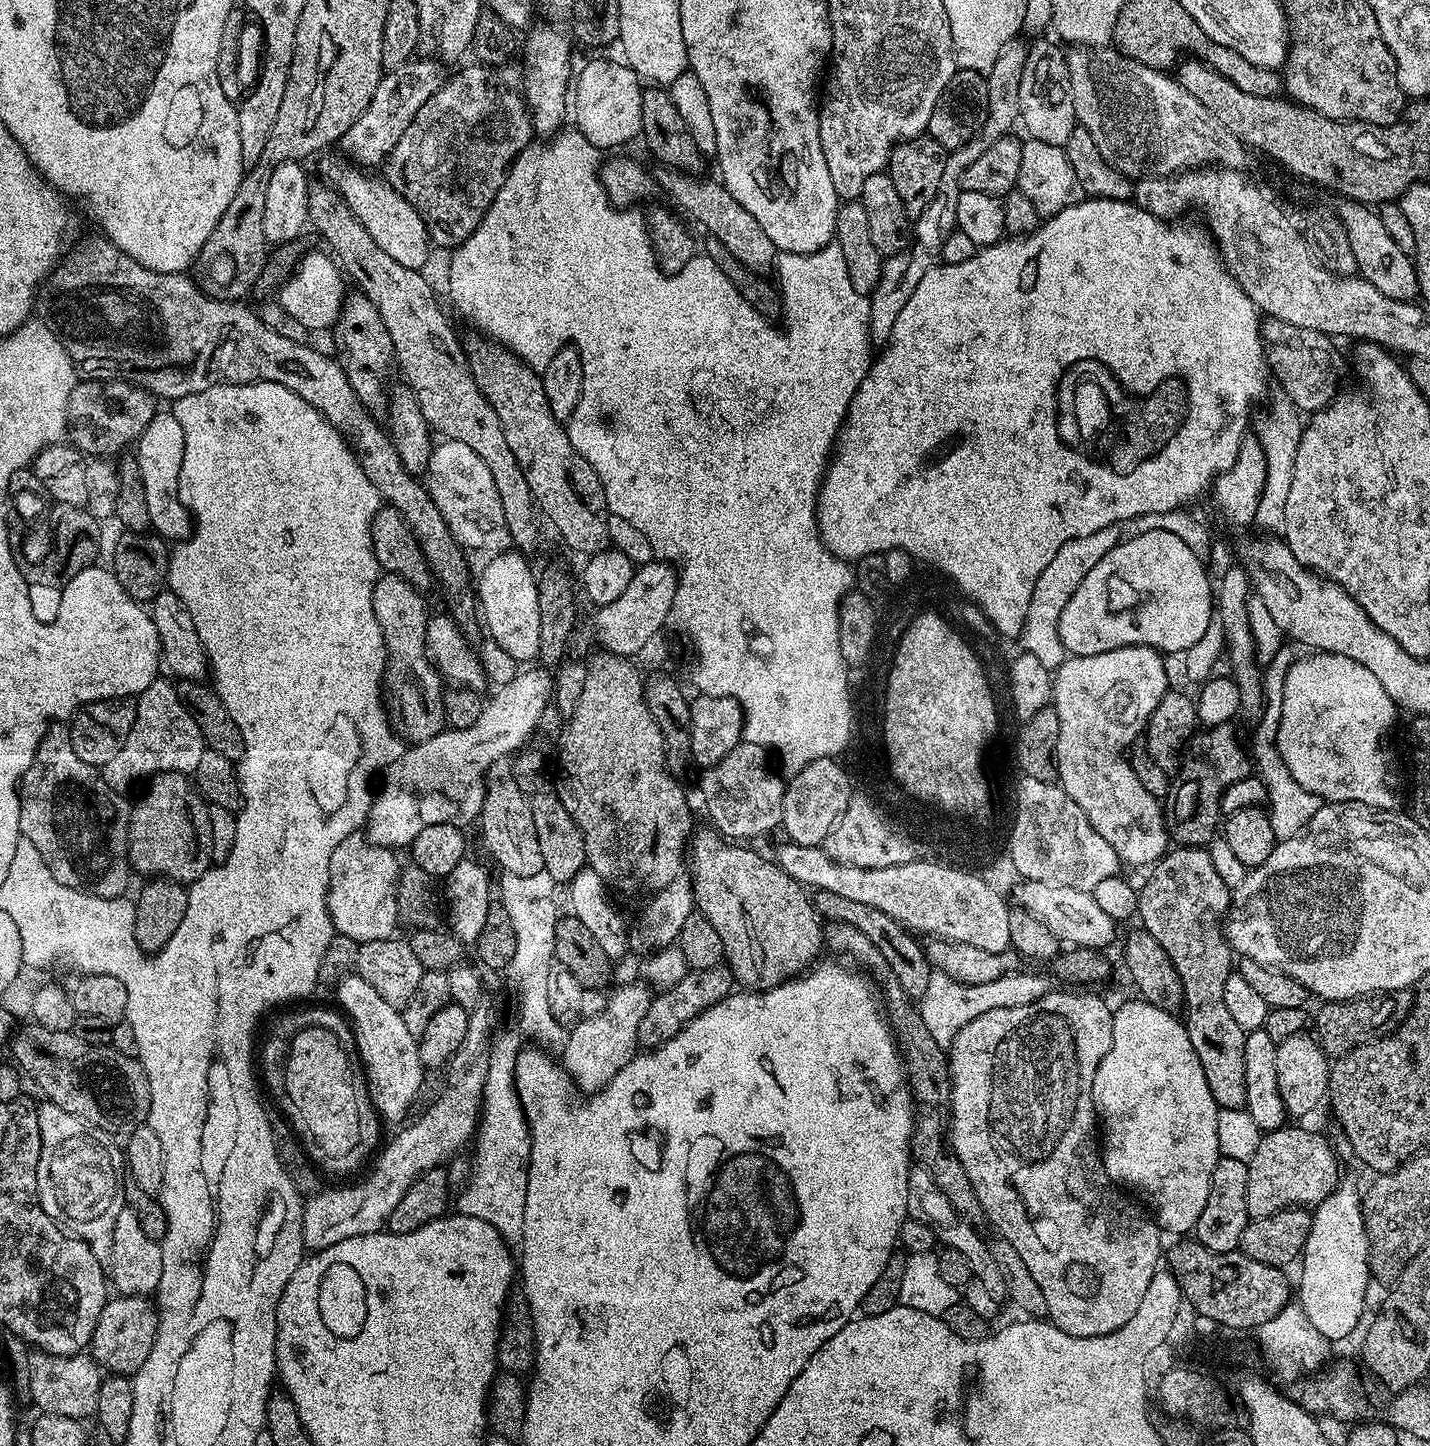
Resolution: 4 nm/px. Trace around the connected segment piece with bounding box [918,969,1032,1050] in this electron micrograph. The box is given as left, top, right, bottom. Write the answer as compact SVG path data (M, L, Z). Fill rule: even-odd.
M933 969L925 994L920 997L918 1007L920 1017L926 1025L926 1030L934 1037L934 1042L945 1050L951 1047L958 1030L965 1024L978 1018L980 1014L990 1010L1013 1008L1018 1005L1028 1005L1032 1002L1032 974L1027 975L1024 986L1014 988L1010 980L992 985L964 984L948 976L944 971Z

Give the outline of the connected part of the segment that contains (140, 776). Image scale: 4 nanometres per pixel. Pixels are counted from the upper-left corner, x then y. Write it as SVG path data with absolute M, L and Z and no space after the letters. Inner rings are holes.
M157 678L135 697L134 726L122 750L118 750L118 758L106 762L102 769L106 786L110 786L112 792L127 793L127 788L134 787L139 780L147 781L160 772L195 773L198 761L206 751L202 730L194 726L194 718L186 714L186 706L178 702L176 684L171 679L168 680Z

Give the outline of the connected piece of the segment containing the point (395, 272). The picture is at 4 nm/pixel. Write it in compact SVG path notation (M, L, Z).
M327 182L309 183L308 185L308 224L320 231L320 236L329 244L331 255L337 264L346 273L347 279L352 280L359 291L364 292L370 298L370 302L376 304L378 314L390 334L392 354L398 365L398 372L404 375L403 383L414 394L422 414L426 418L429 429L435 430L443 439L462 442L486 462L490 474L494 477L494 486L498 489L498 498L502 498L502 514L504 515L504 527L506 536L513 540L515 547L525 554L532 554L536 543L540 540L540 528L536 525L538 509L536 501L532 499L532 491L526 482L526 474L522 474L522 466L518 466L518 458L514 458L510 446L506 443L506 434L502 422L498 422L498 414L494 414L494 406L490 406L488 399L478 390L478 382L474 382L474 374L470 374L468 365L468 353L465 345L460 344L452 324L448 321L446 313L440 309L438 301L432 297L432 288L423 275L423 271L415 268L401 266L394 262L370 234L366 234L366 226L354 218L350 206L346 206L344 199L337 194L335 188Z

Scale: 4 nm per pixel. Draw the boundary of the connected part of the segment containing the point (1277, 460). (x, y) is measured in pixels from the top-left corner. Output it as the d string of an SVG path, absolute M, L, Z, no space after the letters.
M1283 392L1275 396L1268 412L1268 423L1258 435L1259 444L1265 454L1266 478L1262 496L1256 510L1255 525L1272 534L1283 533L1286 522L1286 503L1290 495L1291 480L1294 478L1295 459L1298 445L1304 433L1304 414Z

